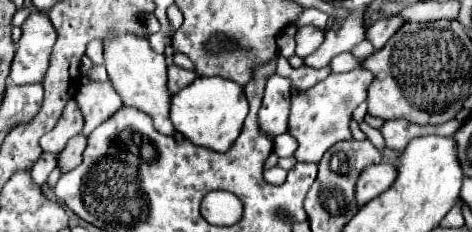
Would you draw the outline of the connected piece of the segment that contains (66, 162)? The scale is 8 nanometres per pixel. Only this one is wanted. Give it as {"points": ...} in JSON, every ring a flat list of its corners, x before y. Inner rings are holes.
{"points":[[80,135,72,137,66,145,66,149,62,149,58,155,58,169,64,173,64,171,78,167,82,163,84,149,86,149,86,137,80,137]]}

